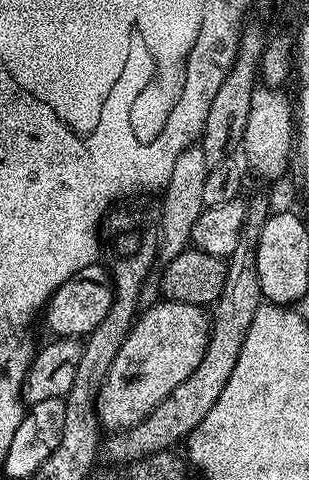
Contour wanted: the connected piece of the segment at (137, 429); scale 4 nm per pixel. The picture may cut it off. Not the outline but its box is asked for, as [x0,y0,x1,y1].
[103,241,262,464]

